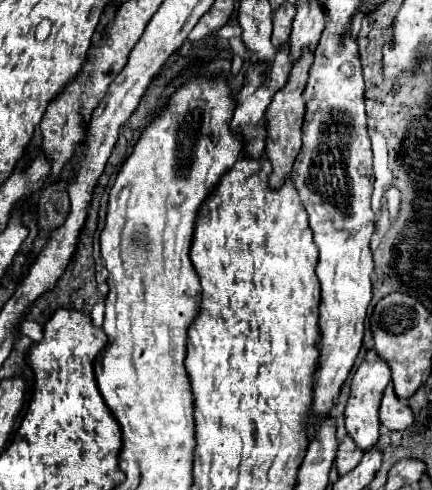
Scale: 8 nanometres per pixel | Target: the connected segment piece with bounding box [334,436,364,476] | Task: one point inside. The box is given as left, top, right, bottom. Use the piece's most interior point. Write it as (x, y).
(348, 455)

